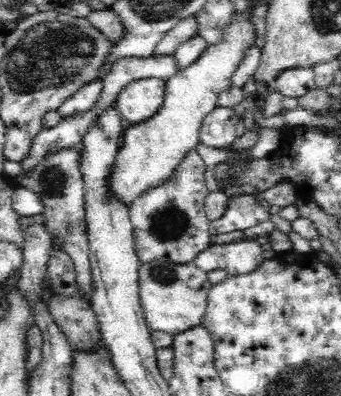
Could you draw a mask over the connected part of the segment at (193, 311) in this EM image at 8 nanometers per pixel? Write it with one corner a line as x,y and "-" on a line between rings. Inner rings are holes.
165,258
142,263
139,271
139,298
149,328
155,332
177,334
203,323
208,293
213,287
204,272
193,261
178,264

